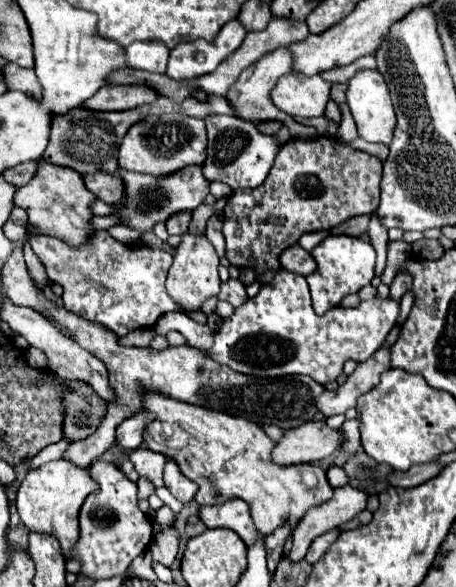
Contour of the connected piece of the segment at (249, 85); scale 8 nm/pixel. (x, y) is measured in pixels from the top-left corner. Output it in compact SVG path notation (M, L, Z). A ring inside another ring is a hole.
M277 48L277 50L265 54L261 60L257 60L255 64L251 64L249 68L245 68L241 72L241 76L237 78L237 82L229 88L225 100L229 102L229 106L233 110L233 116L237 116L241 120L249 120L253 124L259 124L261 120L263 122L265 120L279 120L289 128L291 138L312 140L314 136L317 136L317 131L314 127L297 123L288 114L277 110L275 104L273 104L273 100L271 100L271 88L277 84L279 76L289 74L289 72L291 72L291 52L285 50L285 48ZM289 120L291 120L291 124L289 124Z

